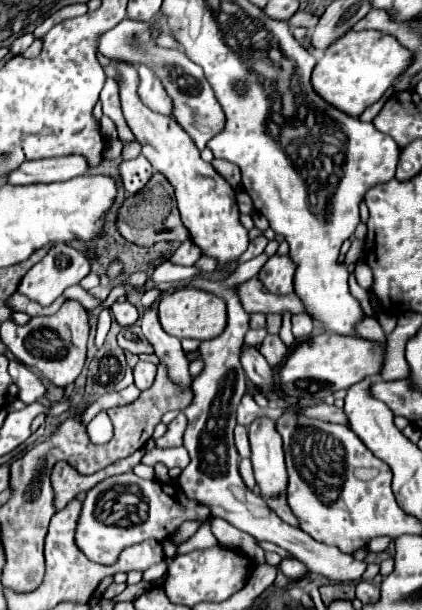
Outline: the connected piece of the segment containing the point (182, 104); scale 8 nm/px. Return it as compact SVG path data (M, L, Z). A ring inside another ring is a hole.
M123 19L113 29L99 35L97 53L111 59L111 61L119 61L119 63L135 65L135 67L145 65L145 67L153 69L155 75L161 79L167 95L173 101L173 113L171 113L173 119L191 135L197 149L205 149L207 141L223 129L225 113L223 113L219 101L215 99L215 93L213 93L211 85L207 83L203 69L199 69L181 49L167 49L167 47L157 45L151 39L151 25L149 23Z

